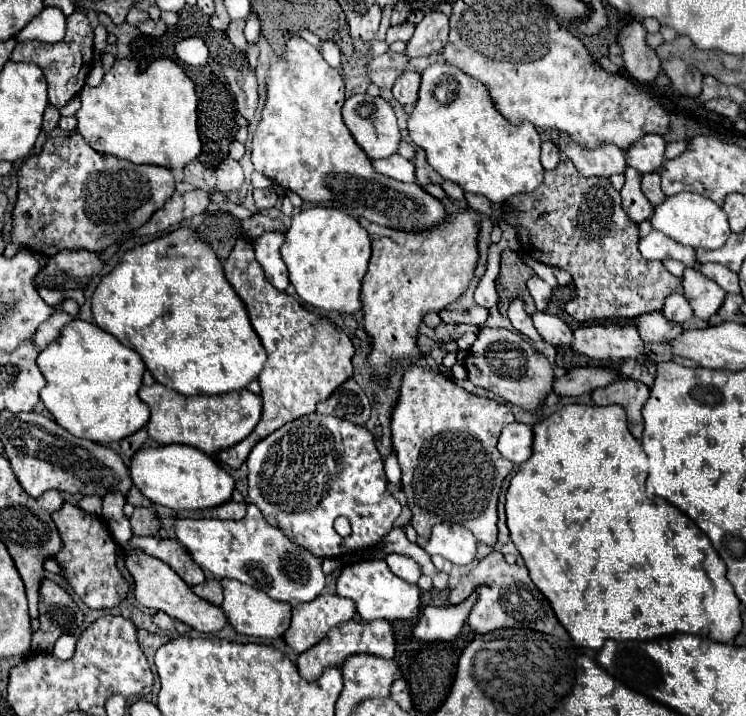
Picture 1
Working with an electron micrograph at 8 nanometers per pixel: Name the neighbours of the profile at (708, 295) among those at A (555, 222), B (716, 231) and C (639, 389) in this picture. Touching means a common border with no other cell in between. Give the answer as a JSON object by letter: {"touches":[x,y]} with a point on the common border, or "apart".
{"A":{"touches":[682,285]},"B":"apart","C":"apart"}

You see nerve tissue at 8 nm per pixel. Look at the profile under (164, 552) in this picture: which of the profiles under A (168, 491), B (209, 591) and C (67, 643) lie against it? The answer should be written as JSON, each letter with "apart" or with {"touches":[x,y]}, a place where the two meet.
{"A":"apart","B":{"touches":[200,583]},"C":"apart"}

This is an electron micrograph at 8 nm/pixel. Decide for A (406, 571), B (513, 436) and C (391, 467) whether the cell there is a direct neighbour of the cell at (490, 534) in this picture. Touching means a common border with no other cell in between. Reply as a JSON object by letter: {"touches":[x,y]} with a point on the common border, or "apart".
{"A":"apart","B":{"touches":[498,449]},"C":{"touches":[399,467]}}

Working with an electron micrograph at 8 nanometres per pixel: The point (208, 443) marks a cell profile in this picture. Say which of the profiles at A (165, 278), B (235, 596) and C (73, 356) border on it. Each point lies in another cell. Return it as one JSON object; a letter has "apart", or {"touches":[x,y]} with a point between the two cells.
{"A":{"touches":[198,394]},"B":"apart","C":{"touches":[145,404]}}

